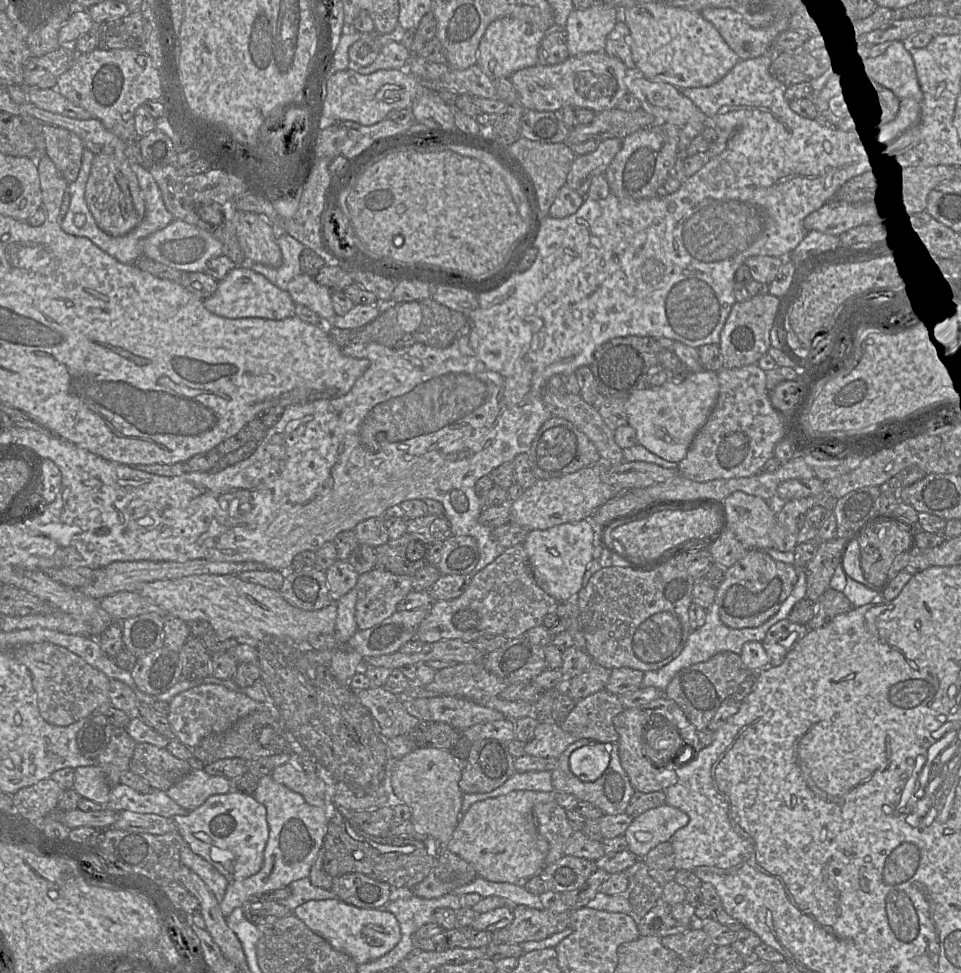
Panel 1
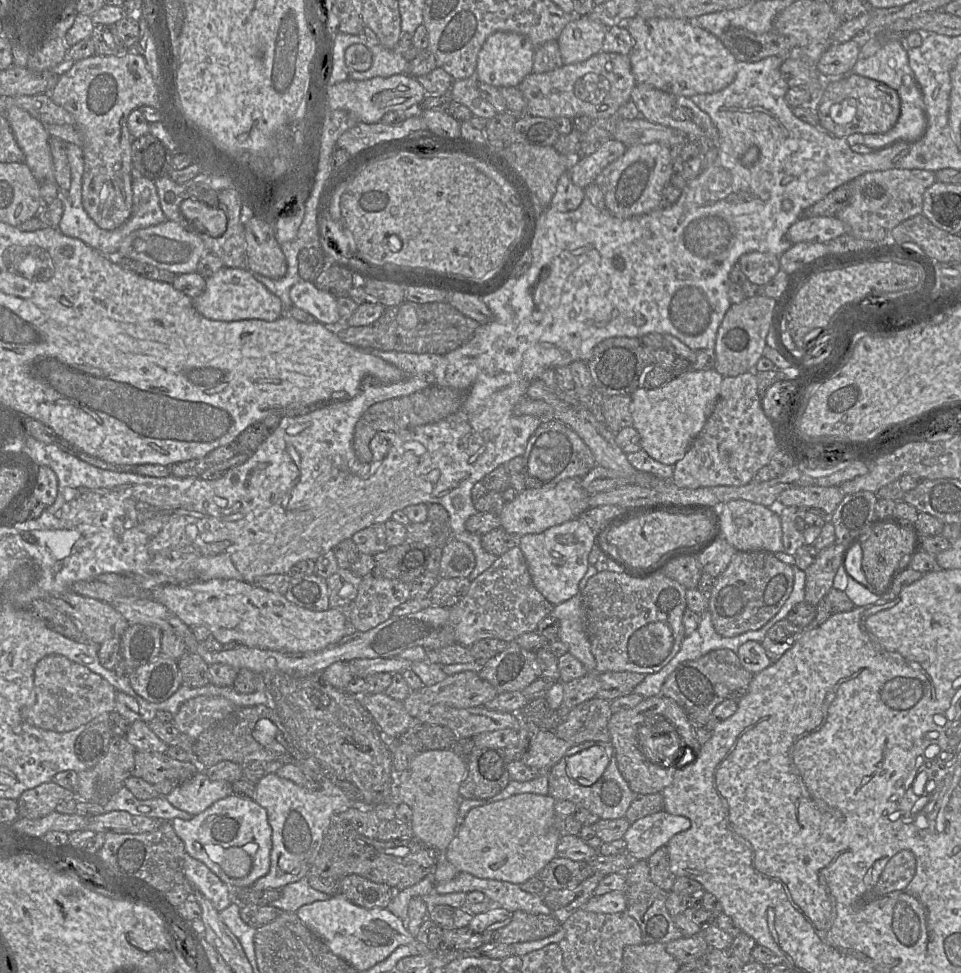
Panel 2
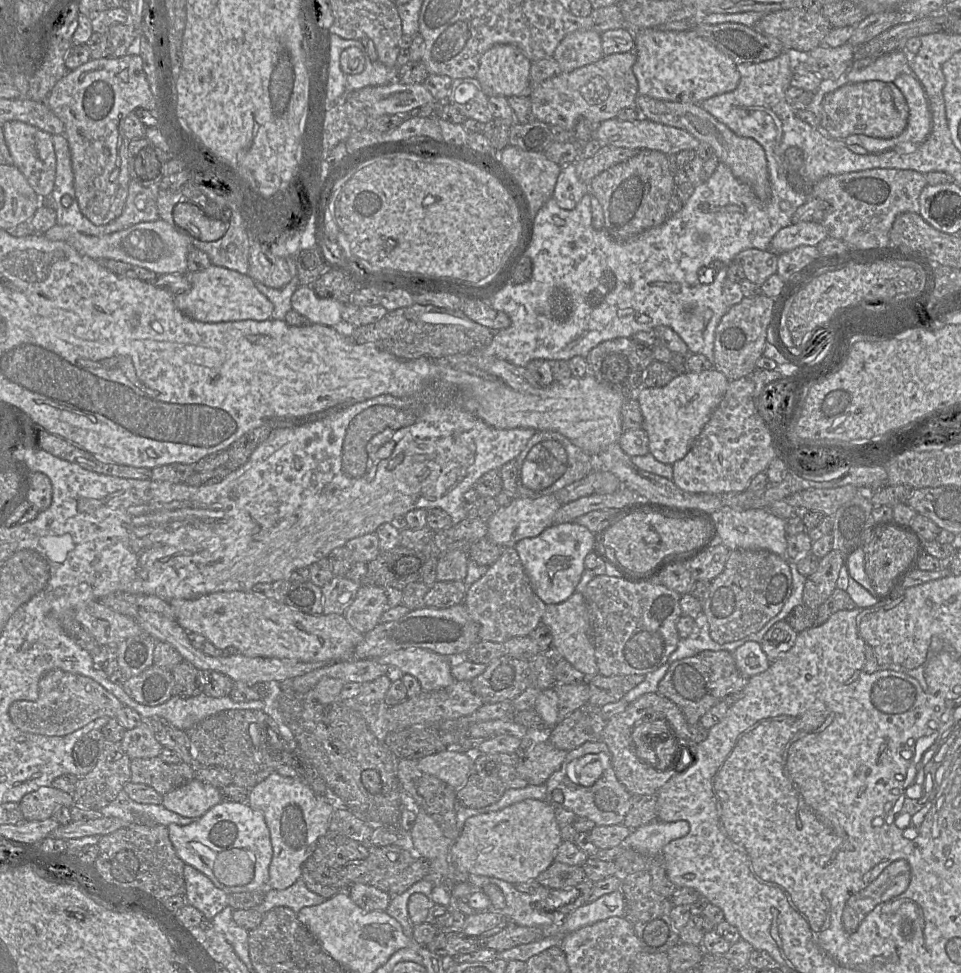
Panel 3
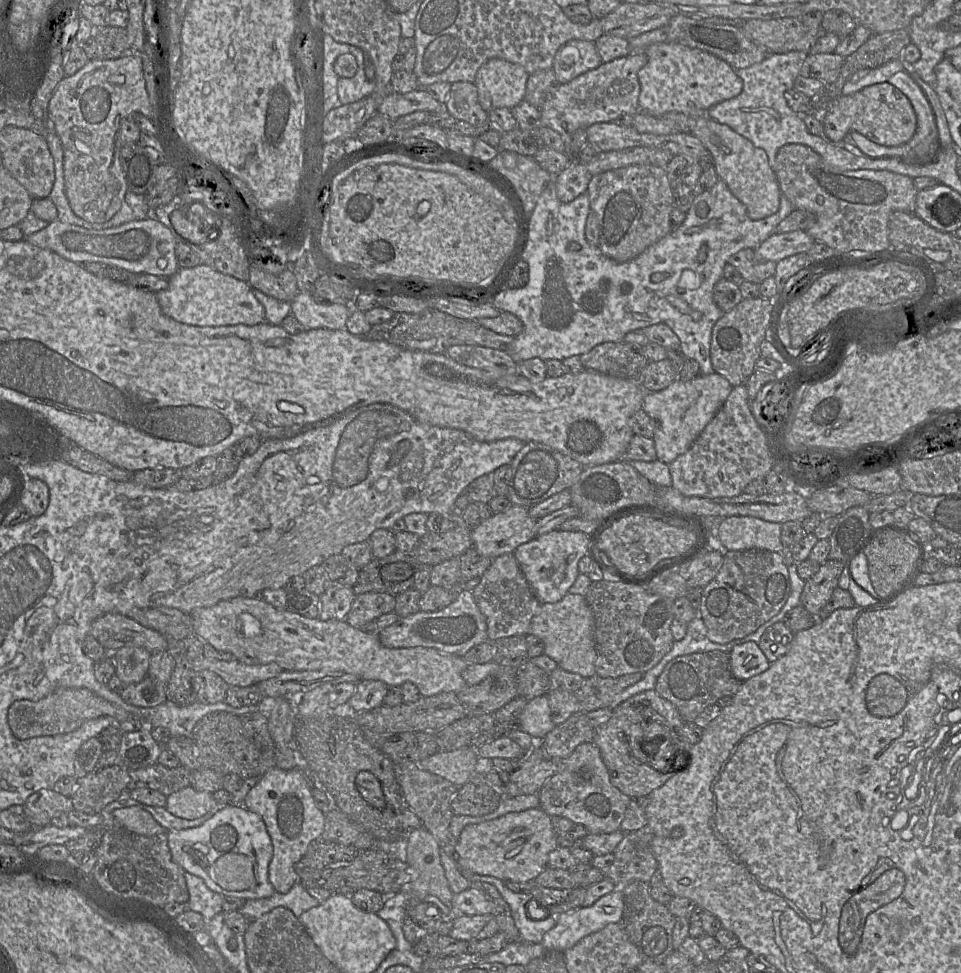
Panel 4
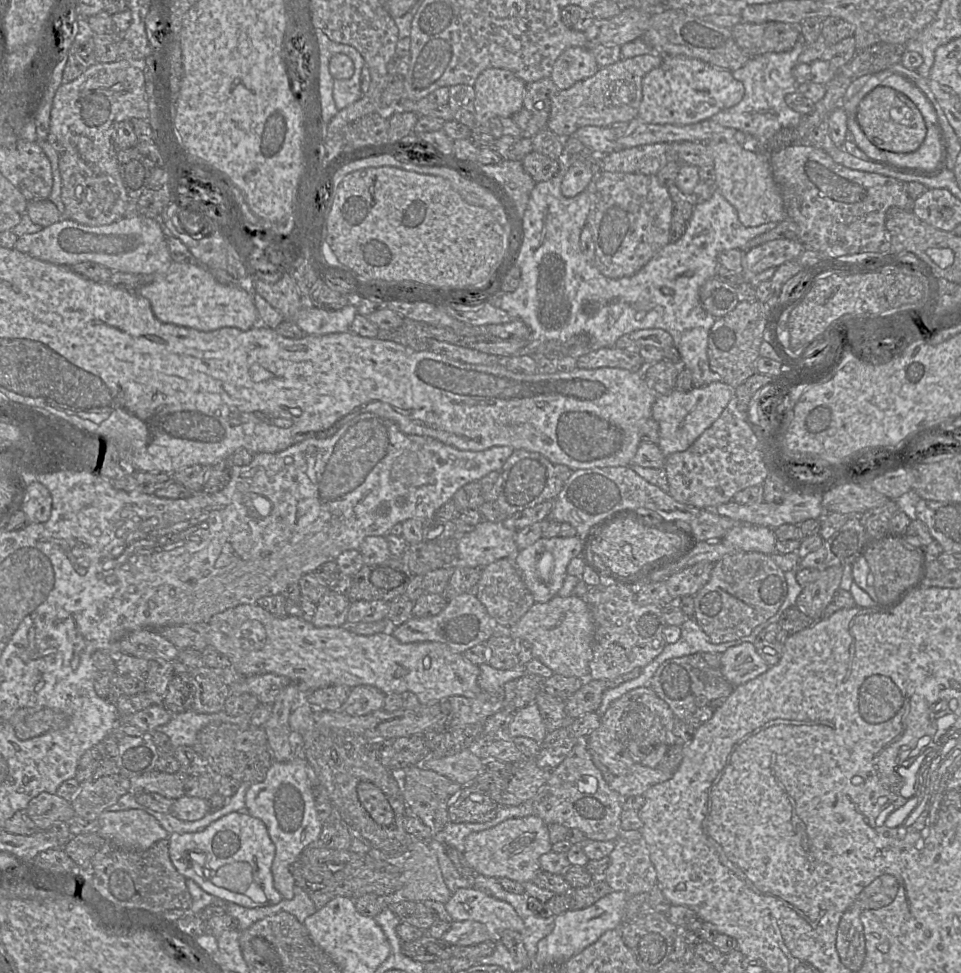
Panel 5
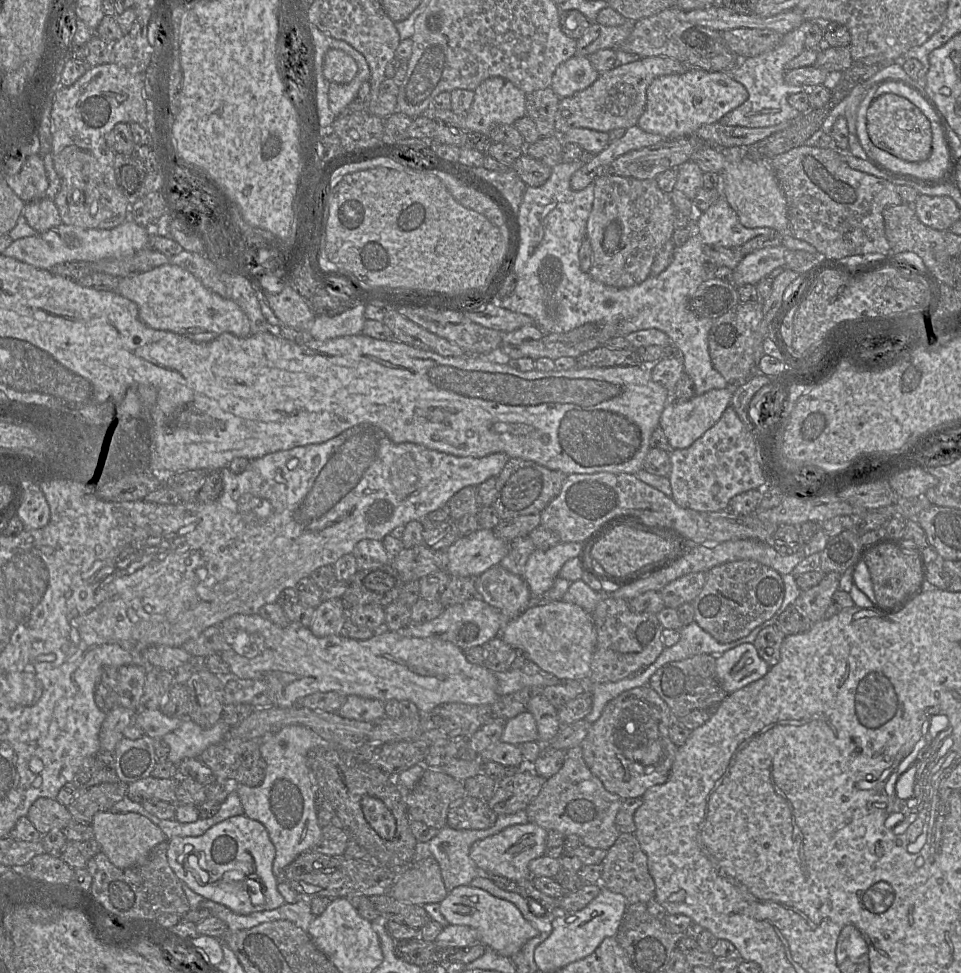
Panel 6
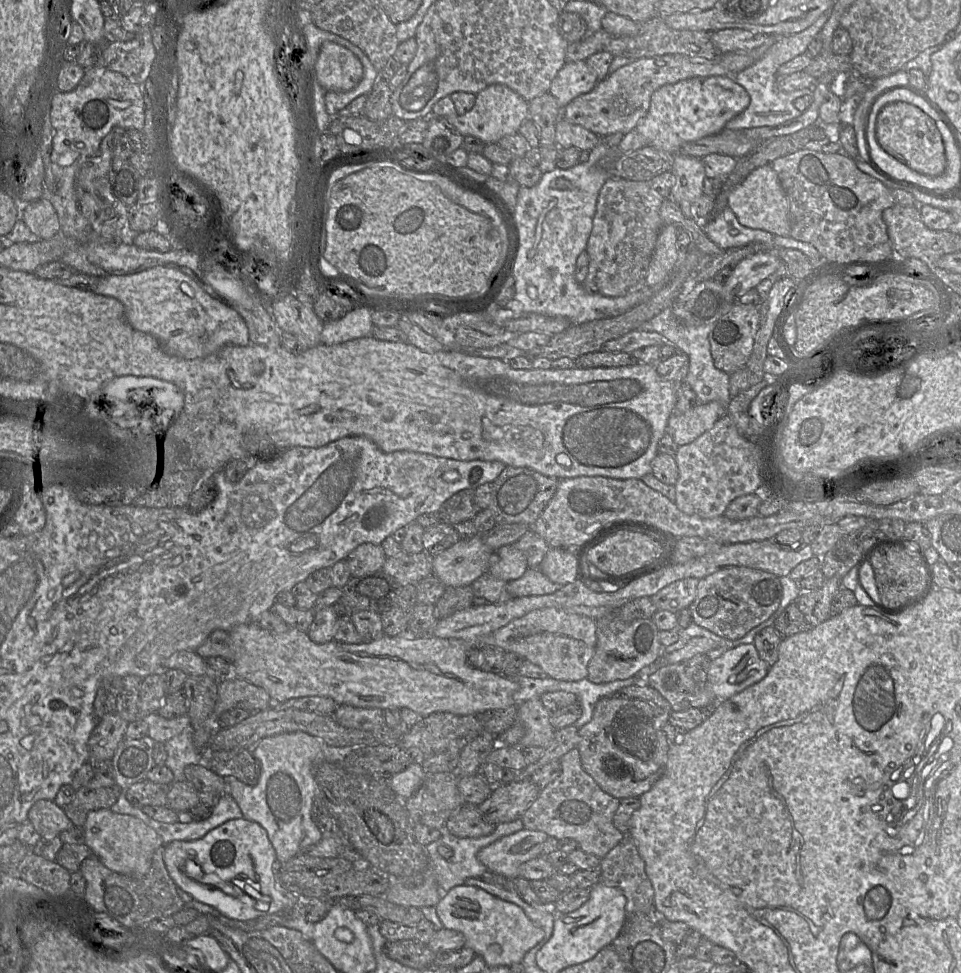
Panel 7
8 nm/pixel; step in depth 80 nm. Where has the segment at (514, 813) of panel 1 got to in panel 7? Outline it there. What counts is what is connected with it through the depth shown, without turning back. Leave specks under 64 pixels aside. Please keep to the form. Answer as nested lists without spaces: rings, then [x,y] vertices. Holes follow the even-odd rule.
[[[524,828],[485,846],[478,852],[477,858],[488,871],[515,879],[519,877],[521,864],[541,856],[548,837],[543,831]]]

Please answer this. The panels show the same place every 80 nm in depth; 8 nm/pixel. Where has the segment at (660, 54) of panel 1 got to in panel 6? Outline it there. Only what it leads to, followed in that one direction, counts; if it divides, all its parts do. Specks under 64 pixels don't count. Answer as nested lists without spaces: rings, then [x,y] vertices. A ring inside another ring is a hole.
[[[700,68],[657,77],[648,86],[646,95],[645,110],[636,125],[645,132],[661,135],[665,139],[693,135],[700,127],[719,122],[748,98],[746,88],[731,73]]]

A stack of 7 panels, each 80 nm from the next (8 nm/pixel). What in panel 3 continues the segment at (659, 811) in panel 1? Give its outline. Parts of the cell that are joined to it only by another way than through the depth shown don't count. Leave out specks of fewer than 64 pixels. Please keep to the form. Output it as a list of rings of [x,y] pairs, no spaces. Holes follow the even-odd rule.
[[[658,819],[631,830],[623,845],[640,854],[653,858],[661,854],[665,845],[672,840],[682,838],[689,832],[686,821],[662,822]]]

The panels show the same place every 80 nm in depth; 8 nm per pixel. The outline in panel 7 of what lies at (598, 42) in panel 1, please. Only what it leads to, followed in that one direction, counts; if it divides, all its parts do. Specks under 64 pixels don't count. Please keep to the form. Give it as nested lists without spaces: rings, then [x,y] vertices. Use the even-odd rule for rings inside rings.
[[[586,61],[566,62],[552,80],[549,93],[563,109],[576,97],[590,92],[598,83],[598,77]]]

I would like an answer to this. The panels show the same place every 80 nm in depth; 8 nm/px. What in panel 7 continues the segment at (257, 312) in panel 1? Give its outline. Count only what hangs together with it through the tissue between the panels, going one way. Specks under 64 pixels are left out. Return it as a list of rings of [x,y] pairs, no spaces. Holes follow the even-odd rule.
[[[155,266],[144,271],[100,277],[95,293],[119,300],[130,325],[157,339],[164,353],[187,360],[207,357],[224,346],[250,344],[247,326],[238,312],[207,294],[191,277],[169,267]]]

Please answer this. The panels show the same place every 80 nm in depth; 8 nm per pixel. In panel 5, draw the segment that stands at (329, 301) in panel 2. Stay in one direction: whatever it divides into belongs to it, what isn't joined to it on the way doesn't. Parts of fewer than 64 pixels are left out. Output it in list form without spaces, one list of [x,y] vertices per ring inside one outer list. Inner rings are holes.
[[[305,303],[293,321],[307,335],[325,335],[331,333],[348,332],[358,314],[355,304],[348,304],[338,310],[326,310]]]

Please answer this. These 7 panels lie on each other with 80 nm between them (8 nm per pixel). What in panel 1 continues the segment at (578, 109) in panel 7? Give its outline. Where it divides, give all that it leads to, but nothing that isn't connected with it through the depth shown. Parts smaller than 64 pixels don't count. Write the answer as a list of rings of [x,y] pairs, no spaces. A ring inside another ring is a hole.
[[[603,52],[568,57],[556,65],[536,64],[514,72],[509,79],[518,92],[518,102],[527,110],[555,112],[563,106],[587,108],[596,114],[616,108],[628,92],[630,71],[620,59]]]

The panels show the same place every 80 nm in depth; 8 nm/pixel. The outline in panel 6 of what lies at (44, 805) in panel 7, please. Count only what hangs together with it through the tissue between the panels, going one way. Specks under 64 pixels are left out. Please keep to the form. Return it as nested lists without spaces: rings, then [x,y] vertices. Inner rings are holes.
[[[47,797],[38,798],[29,808],[27,816],[42,835],[53,829],[63,830],[73,821],[66,806],[57,799]]]

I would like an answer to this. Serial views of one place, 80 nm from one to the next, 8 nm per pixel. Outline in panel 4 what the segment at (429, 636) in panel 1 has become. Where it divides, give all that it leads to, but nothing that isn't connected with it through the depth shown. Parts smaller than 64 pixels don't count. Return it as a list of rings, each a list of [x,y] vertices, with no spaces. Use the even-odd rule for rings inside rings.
[[[506,553],[492,560],[480,583],[472,590],[474,599],[487,622],[488,641],[511,636],[526,636],[532,618],[541,603],[532,592],[514,553]]]

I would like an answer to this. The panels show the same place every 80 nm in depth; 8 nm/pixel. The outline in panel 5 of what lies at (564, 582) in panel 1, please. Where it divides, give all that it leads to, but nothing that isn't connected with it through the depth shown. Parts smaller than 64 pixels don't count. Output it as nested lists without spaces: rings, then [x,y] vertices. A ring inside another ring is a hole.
[[[577,535],[540,538],[515,554],[513,562],[535,602],[545,603],[557,595],[567,576],[568,564],[573,558],[578,557],[580,547],[581,537]]]

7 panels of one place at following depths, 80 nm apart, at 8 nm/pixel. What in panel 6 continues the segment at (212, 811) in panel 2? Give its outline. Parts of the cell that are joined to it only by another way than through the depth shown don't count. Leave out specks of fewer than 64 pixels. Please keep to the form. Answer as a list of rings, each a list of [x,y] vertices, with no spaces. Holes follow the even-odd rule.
[[[245,814],[233,816],[215,824],[201,836],[174,837],[168,842],[167,859],[170,867],[182,882],[204,899],[222,904],[241,915],[273,910],[286,903],[277,889],[277,878],[273,873],[276,850],[261,822]]]

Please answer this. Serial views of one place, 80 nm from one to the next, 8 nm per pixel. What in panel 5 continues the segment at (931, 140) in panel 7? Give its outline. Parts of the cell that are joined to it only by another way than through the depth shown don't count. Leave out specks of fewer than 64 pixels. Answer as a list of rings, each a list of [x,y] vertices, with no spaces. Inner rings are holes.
[[[877,86],[860,101],[856,120],[872,144],[895,153],[916,151],[927,133],[923,116],[916,105],[903,93],[887,86]]]

